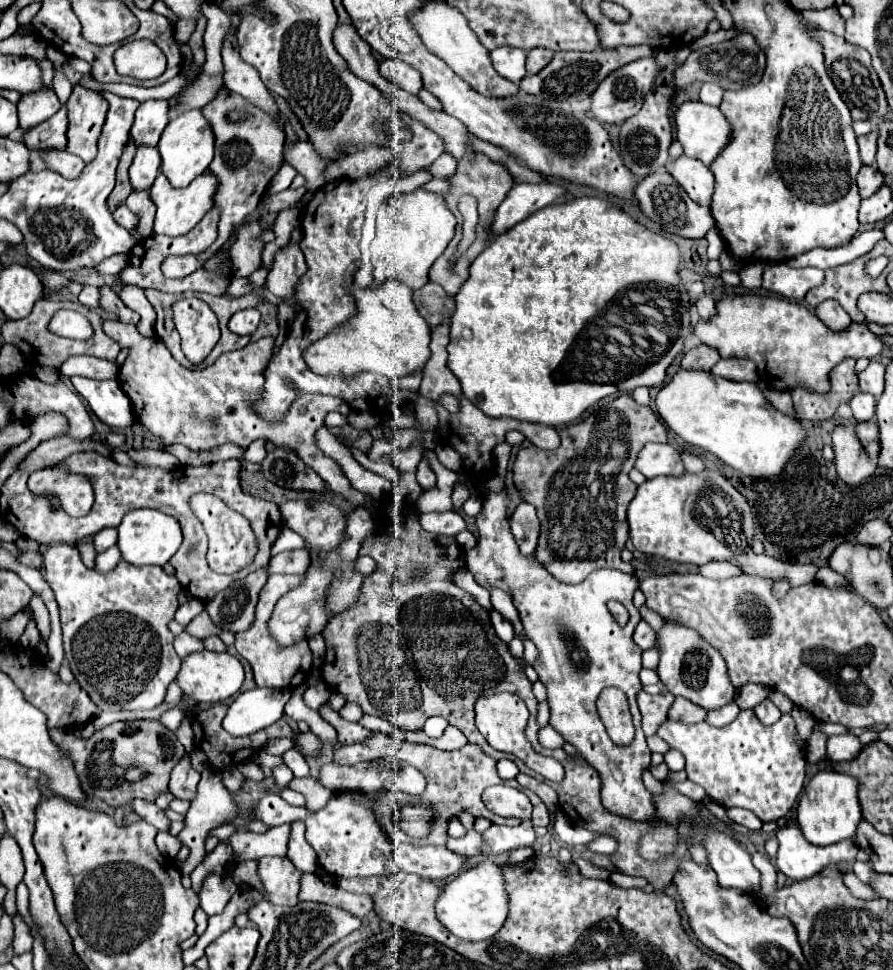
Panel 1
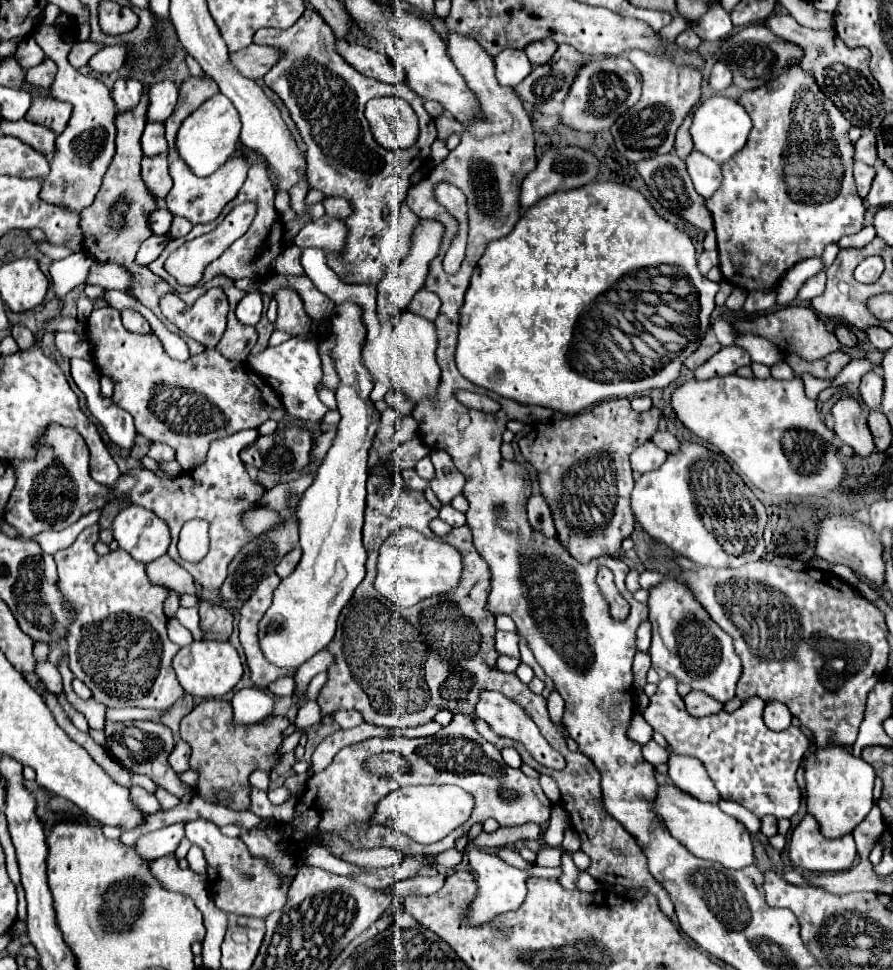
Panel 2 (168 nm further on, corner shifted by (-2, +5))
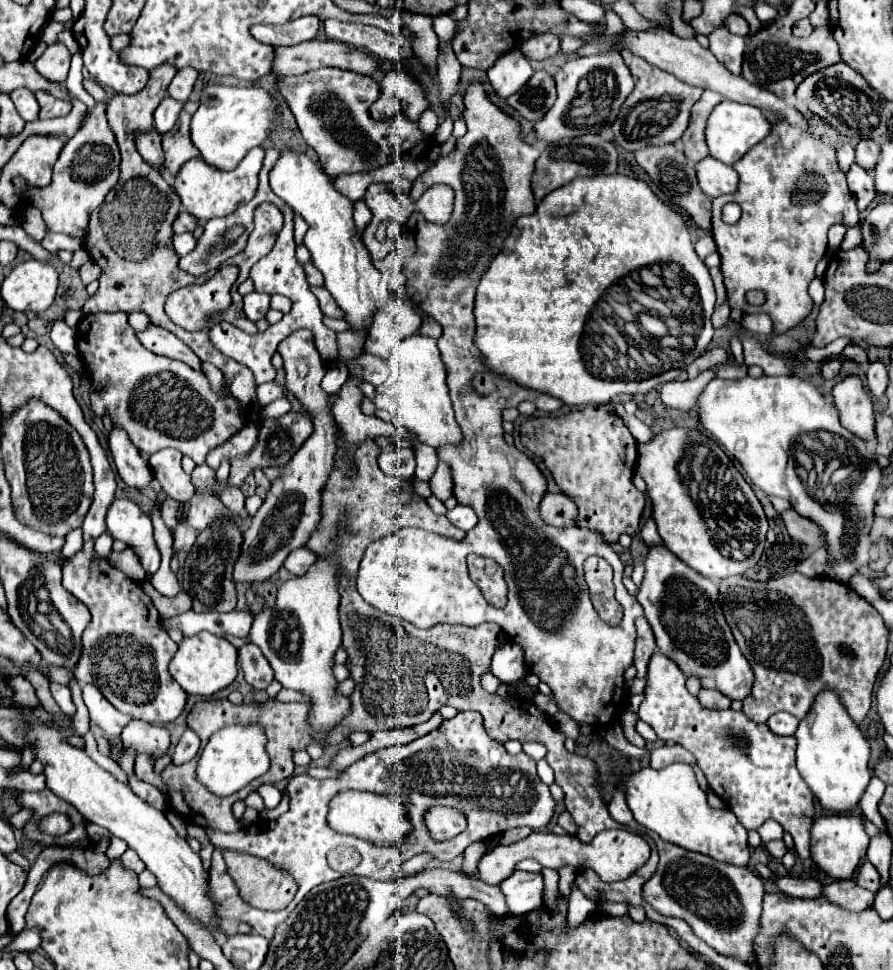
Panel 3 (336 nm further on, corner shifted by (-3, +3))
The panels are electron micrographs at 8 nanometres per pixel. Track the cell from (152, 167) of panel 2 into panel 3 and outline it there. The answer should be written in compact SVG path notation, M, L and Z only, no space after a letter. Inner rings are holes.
M147 130L147 132L137 132L135 134L135 146L137 152L143 156L145 162L151 166L157 166L161 170L161 134L157 130Z

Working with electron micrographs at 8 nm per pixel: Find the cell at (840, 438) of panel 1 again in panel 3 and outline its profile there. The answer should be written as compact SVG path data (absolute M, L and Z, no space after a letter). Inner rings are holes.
M847 376L833 388L835 406L839 408L841 424L863 440L875 438L873 400L859 376Z

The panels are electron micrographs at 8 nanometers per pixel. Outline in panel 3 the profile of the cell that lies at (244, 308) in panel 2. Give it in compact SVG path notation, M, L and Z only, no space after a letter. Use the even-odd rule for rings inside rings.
M251 292L245 298L245 314L249 320L257 322L259 318L265 318L267 310L271 308L271 296L269 294L261 294L261 292Z

